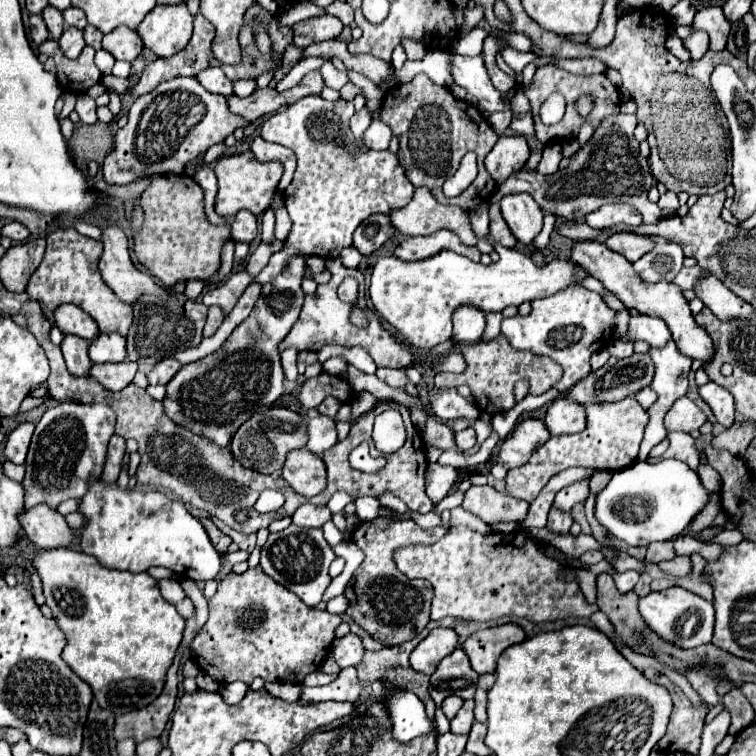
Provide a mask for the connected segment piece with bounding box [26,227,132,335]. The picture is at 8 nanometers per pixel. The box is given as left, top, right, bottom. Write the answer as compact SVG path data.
M74 227L58 229L48 233L46 237L46 255L40 263L40 267L30 277L30 283L26 287L26 293L46 305L48 309L56 309L64 303L72 303L82 307L104 333L128 333L128 325L132 323L132 307L124 301L120 301L112 289L102 281L98 271L98 259L102 253L102 243L96 239L90 239L86 235L80 235Z

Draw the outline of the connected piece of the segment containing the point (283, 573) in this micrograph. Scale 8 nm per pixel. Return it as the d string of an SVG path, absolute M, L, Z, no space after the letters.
M290 525L280 533L270 533L268 541L260 551L260 567L262 571L272 577L276 583L284 585L292 593L296 593L308 607L316 607L330 585L328 567L336 559L332 547L326 543L322 529L306 529Z

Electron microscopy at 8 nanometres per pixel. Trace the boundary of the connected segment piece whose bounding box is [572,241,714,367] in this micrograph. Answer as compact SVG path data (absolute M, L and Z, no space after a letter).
M594 241L576 243L572 247L572 261L580 263L580 267L584 267L592 277L596 277L628 309L636 309L640 313L648 313L648 315L664 319L664 323L668 325L668 329L672 333L672 339L676 341L676 347L678 347L678 351L682 355L686 355L686 357L690 357L694 361L700 361L702 367L712 361L712 357L714 357L712 339L702 327L696 325L696 321L692 317L692 311L688 307L688 301L684 299L682 289L678 285L672 285L672 283L652 283L652 285L648 285L648 283L644 283L636 275L632 263L628 263L626 257L620 257L618 253L610 251L606 245L594 243Z

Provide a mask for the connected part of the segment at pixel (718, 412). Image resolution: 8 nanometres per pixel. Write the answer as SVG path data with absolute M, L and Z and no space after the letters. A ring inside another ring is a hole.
M710 381L710 383L702 385L698 389L698 393L710 405L710 409L712 409L712 413L714 413L714 417L720 425L724 425L724 427L732 425L732 421L734 421L734 401L732 401L732 395L726 389L722 389L720 385Z

